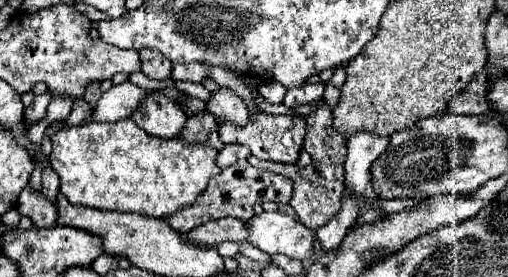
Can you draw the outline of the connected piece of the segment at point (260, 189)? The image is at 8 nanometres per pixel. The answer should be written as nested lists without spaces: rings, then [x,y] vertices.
[[[238,160],[236,164],[228,166],[222,170],[218,176],[214,176],[208,184],[208,190],[198,196],[198,200],[176,212],[174,216],[166,218],[168,224],[178,230],[178,232],[190,232],[192,228],[208,222],[208,220],[218,220],[218,218],[238,218],[242,222],[248,222],[254,216],[254,204],[264,204],[264,202],[276,202],[276,204],[288,204],[292,198],[292,182],[286,176],[272,174],[266,170],[258,170],[248,164],[248,160]]]

